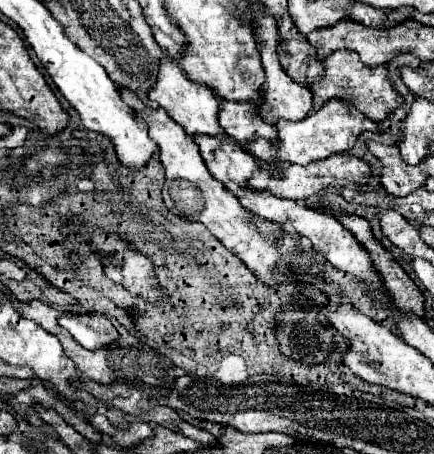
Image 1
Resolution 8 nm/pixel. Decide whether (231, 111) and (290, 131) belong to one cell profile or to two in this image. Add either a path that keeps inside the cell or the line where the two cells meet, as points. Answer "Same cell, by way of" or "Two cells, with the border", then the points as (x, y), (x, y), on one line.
Two cells, with the border (239, 143), (250, 141), (254, 138), (267, 138), (275, 141), (275, 139), (277, 139), (278, 133), (277, 125)

